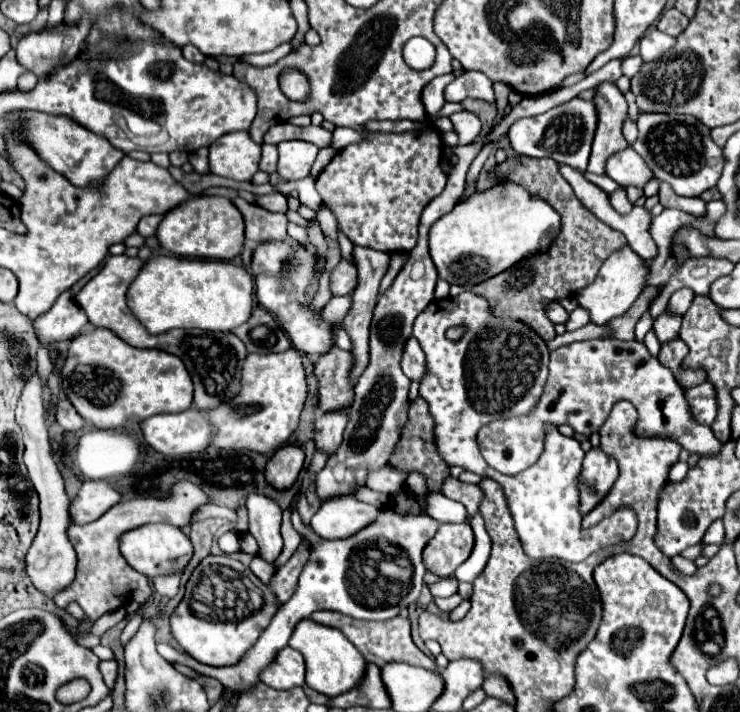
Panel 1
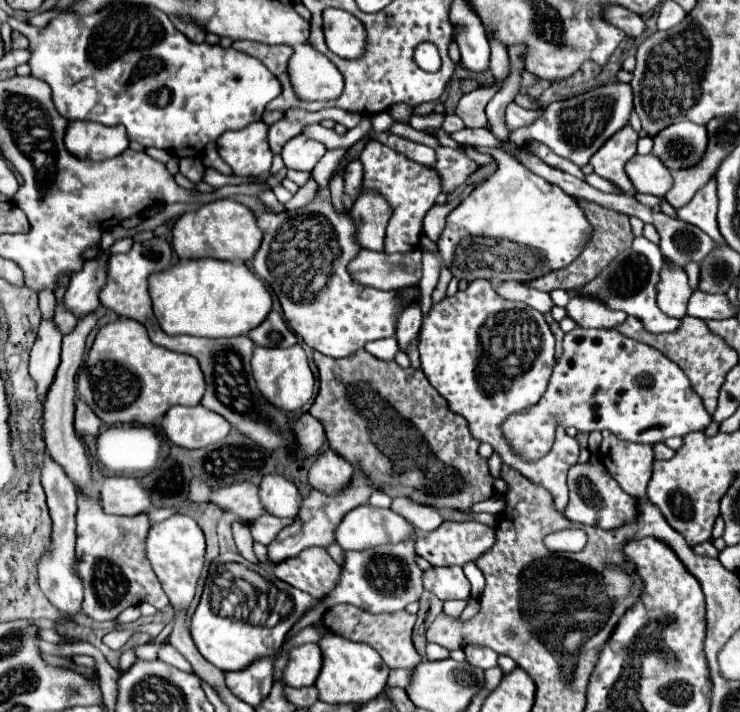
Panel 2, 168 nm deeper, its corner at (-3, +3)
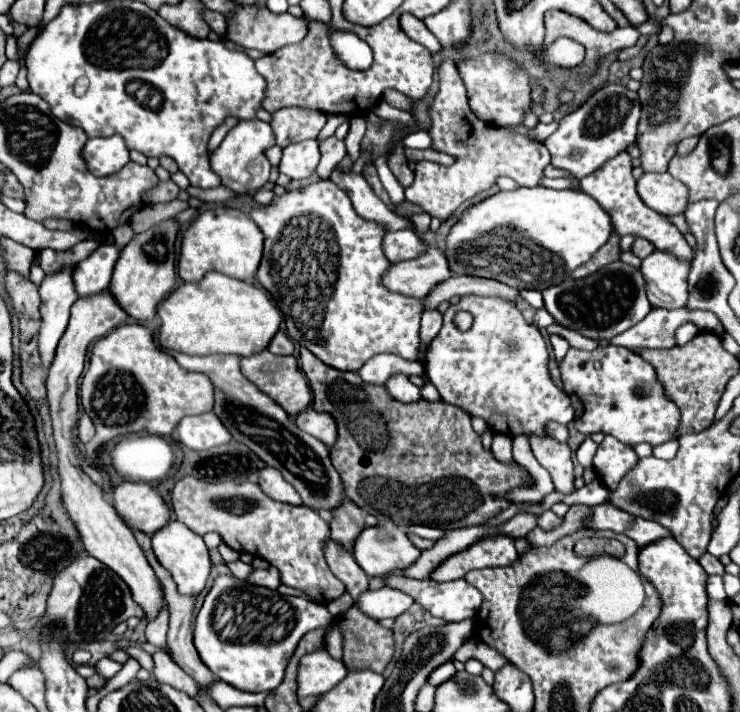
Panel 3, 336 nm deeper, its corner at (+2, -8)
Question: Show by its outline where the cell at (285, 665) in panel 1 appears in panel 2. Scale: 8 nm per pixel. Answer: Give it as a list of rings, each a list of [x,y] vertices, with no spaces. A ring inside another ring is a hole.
[[[305,643],[289,651],[289,661],[283,669],[283,683],[289,687],[313,685],[321,669],[321,653],[317,643]]]

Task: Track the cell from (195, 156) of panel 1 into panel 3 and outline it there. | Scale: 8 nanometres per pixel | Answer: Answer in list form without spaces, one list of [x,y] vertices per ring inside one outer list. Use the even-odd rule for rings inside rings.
[[[330,136],[326,140],[320,142],[320,164],[318,164],[318,176],[320,178],[330,178],[330,172],[334,170],[334,166],[340,164],[340,160],[346,156],[346,146],[344,140],[338,140],[336,136]]]

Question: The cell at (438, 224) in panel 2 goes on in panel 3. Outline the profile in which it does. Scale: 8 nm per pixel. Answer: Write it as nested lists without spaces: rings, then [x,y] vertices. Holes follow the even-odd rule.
[[[428,246],[428,252],[416,260],[394,264],[384,276],[386,288],[406,296],[426,298],[430,290],[450,278],[450,268],[444,254],[436,246]]]

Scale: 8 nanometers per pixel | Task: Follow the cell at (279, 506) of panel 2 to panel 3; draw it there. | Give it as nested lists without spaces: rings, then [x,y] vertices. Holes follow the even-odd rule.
[[[264,466],[260,470],[260,488],[268,496],[272,496],[274,500],[288,502],[288,504],[302,504],[298,492],[284,480],[284,476],[280,474],[280,470],[276,470],[272,466]]]

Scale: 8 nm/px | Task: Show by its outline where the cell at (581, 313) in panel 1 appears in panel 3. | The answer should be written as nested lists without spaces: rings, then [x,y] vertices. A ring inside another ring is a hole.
[[[550,336],[550,344],[552,344],[552,350],[554,350],[554,358],[558,362],[562,362],[566,352],[568,352],[568,342],[564,338],[560,338],[560,336]]]

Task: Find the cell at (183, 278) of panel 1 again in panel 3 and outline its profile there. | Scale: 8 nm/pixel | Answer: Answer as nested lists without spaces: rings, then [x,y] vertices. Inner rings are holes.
[[[210,272],[200,282],[178,286],[158,306],[158,316],[162,320],[160,346],[184,354],[254,356],[268,348],[282,322],[264,288],[220,272]]]

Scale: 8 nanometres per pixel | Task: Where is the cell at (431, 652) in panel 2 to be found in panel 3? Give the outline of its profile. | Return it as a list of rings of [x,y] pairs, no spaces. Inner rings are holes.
[[[448,662],[448,664],[442,664],[440,668],[436,668],[436,672],[432,672],[432,676],[428,678],[428,682],[430,682],[432,686],[440,686],[442,682],[450,680],[454,674],[456,674],[456,668],[454,668],[452,662]]]

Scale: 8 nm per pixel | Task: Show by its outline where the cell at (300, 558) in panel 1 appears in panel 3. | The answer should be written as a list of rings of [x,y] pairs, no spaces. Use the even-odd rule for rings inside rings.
[[[186,476],[178,480],[172,490],[172,508],[176,520],[186,524],[192,532],[200,536],[206,532],[218,532],[232,550],[250,552],[252,556],[268,560],[278,568],[284,584],[302,590],[306,596],[316,598],[316,602],[328,604],[344,592],[344,584],[330,572],[324,558],[330,526],[308,506],[292,506],[272,500],[252,482],[204,482]]]

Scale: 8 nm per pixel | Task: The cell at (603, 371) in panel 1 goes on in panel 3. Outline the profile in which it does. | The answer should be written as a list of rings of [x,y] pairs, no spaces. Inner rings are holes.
[[[612,344],[592,352],[576,352],[570,348],[560,366],[560,374],[564,392],[568,392],[576,410],[574,424],[584,436],[604,432],[628,446],[638,442],[656,446],[674,438],[680,424],[680,412],[672,400],[664,396],[664,388],[660,388],[654,368],[638,354],[624,352],[624,348],[612,348]]]

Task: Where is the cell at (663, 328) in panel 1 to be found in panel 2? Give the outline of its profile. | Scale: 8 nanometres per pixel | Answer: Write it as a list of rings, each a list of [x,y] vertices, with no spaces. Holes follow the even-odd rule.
[[[665,263],[657,291],[657,305],[665,315],[681,319],[687,313],[691,289],[687,285],[687,273],[683,269],[671,269]]]

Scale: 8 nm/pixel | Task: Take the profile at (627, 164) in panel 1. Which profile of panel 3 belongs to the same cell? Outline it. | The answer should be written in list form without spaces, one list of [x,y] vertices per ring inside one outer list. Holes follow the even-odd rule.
[[[668,172],[644,174],[636,186],[640,198],[660,214],[676,216],[688,208],[688,188]]]

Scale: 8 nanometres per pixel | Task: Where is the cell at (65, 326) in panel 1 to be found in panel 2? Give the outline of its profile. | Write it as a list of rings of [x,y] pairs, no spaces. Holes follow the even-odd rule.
[[[91,259],[85,263],[85,269],[81,273],[71,275],[69,287],[63,297],[63,307],[73,313],[77,319],[83,319],[89,313],[95,313],[99,309],[97,293],[101,289],[101,283],[105,283],[105,269],[107,259]]]

